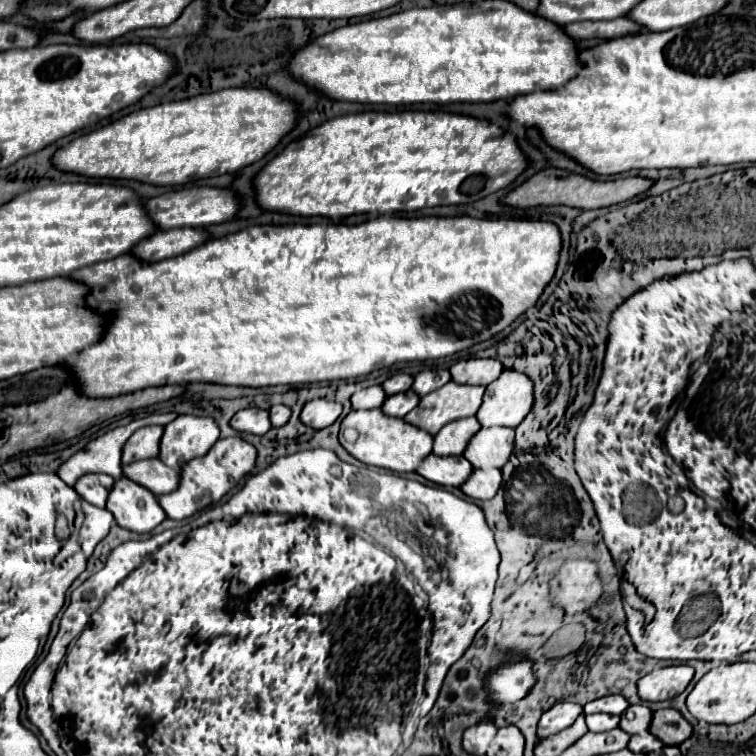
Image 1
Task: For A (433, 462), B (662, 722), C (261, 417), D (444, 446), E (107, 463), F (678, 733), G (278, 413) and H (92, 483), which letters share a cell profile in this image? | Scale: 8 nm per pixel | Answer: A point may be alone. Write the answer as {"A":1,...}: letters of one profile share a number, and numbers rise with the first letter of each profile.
{"A":1,"B":2,"C":3,"D":4,"E":5,"F":2,"G":6,"H":7}

